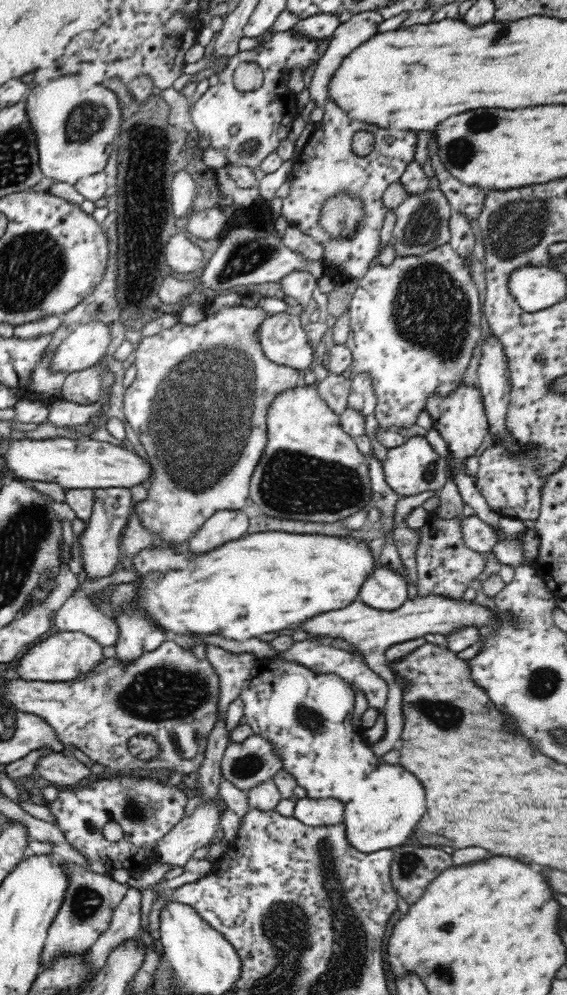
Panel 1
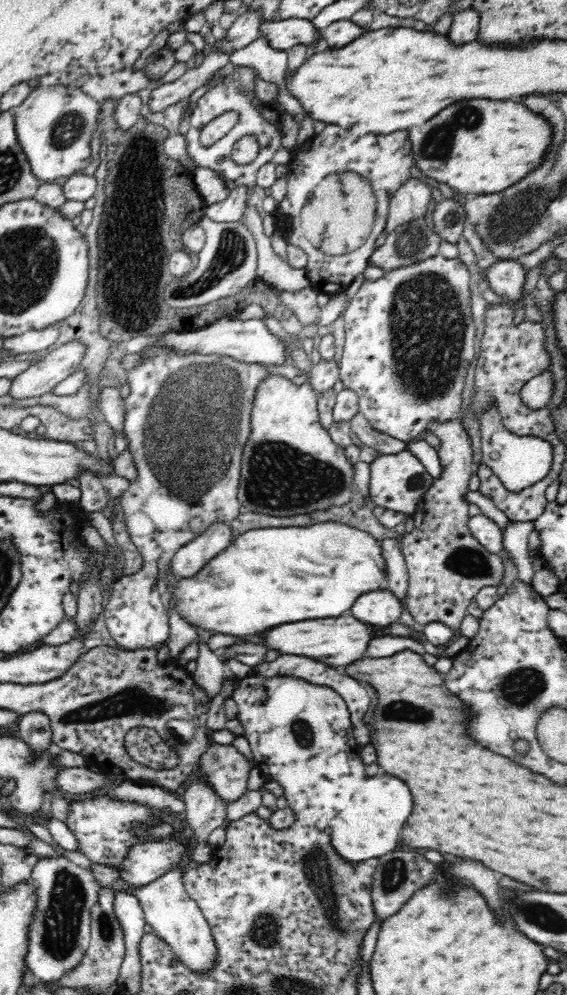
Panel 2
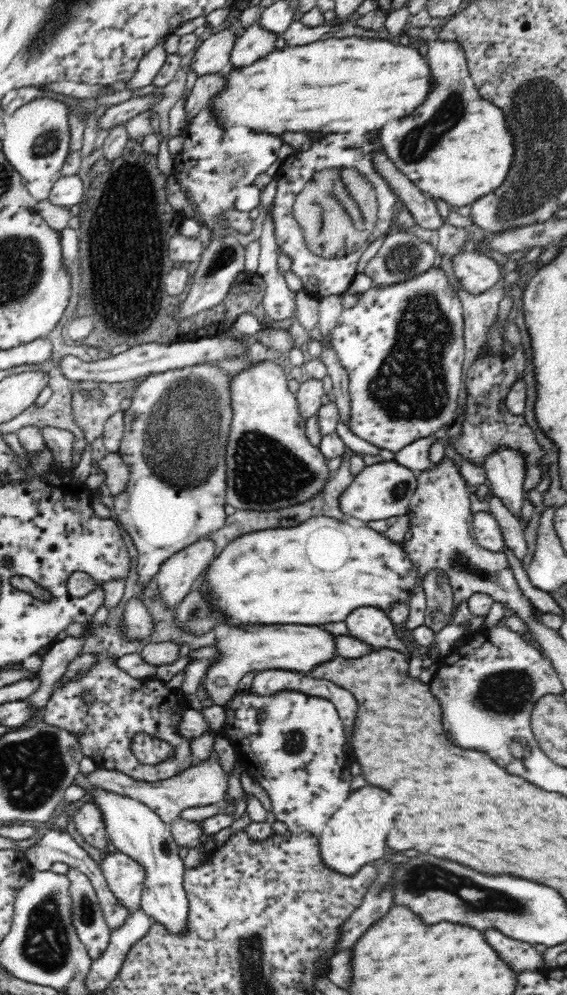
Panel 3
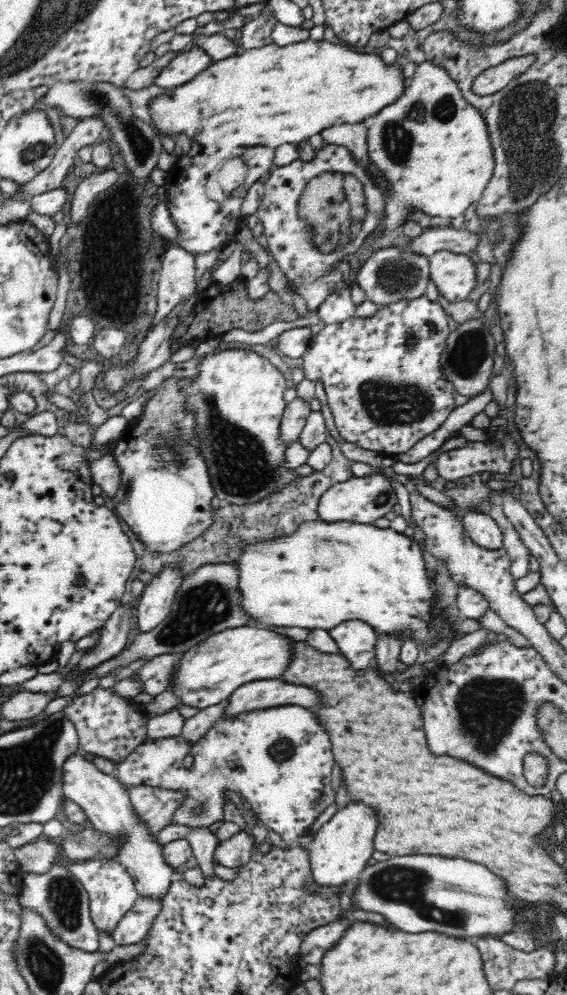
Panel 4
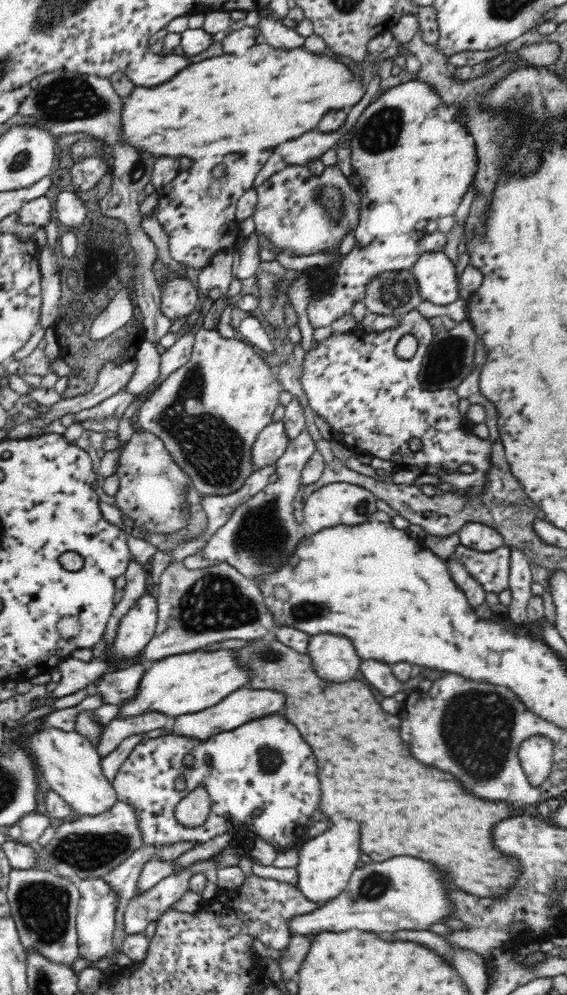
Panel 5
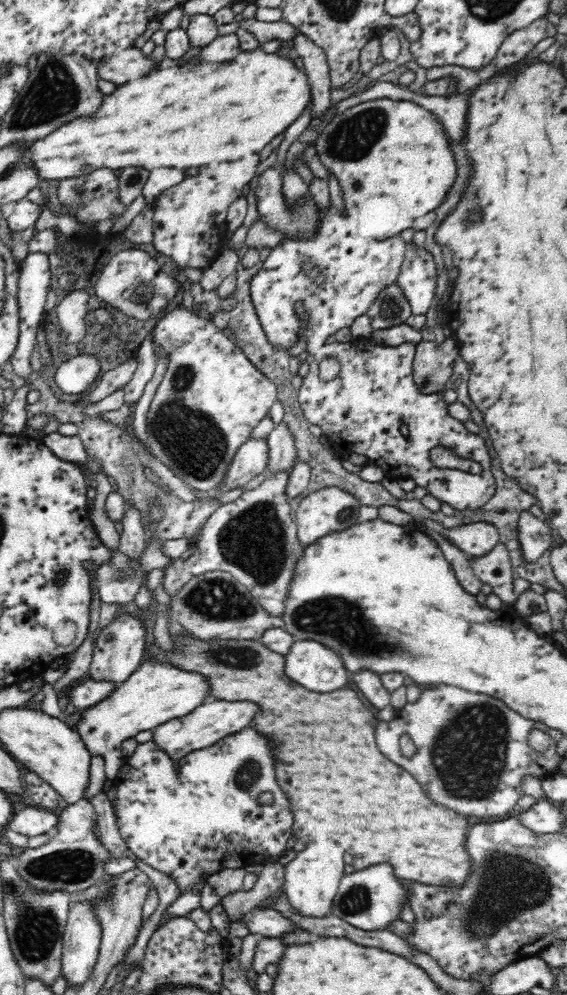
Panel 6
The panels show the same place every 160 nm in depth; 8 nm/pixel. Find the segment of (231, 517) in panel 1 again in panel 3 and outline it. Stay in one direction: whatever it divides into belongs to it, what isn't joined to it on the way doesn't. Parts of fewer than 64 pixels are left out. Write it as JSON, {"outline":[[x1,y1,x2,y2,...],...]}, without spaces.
{"outline":[[200,538,173,554,159,567,154,578,158,583,156,595,167,610,177,604,201,582,206,566,214,558,214,541]]}

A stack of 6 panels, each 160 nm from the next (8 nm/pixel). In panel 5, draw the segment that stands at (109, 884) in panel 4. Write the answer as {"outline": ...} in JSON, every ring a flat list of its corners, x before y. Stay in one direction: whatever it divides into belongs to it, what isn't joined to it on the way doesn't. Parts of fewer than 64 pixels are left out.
{"outline":[[89,878,76,882,80,900,76,908,76,931,79,945,79,958,96,963,113,950,112,940,115,932,114,908,116,908,116,893,104,878]]}

